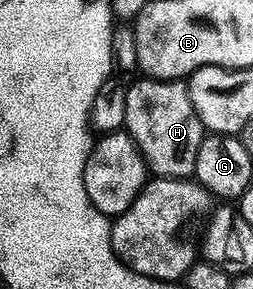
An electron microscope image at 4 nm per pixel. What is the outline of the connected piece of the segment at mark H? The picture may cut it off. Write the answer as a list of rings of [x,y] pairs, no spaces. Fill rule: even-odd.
[[[139,77],[140,79],[136,80],[134,84],[127,86],[126,90],[126,101],[127,101],[127,109],[126,109],[126,120],[124,124],[124,130],[127,135],[130,136],[131,139],[134,140],[134,144],[138,146],[138,152],[142,155],[142,160],[146,163],[147,168],[155,176],[165,177],[167,179],[189,179],[193,176],[194,170],[196,169],[196,153],[200,150],[200,141],[204,137],[204,128],[202,122],[200,121],[200,117],[196,113],[196,109],[192,105],[192,101],[190,100],[190,93],[187,87],[187,84],[182,81],[175,80],[160,80],[160,79],[151,79],[147,77]]]

